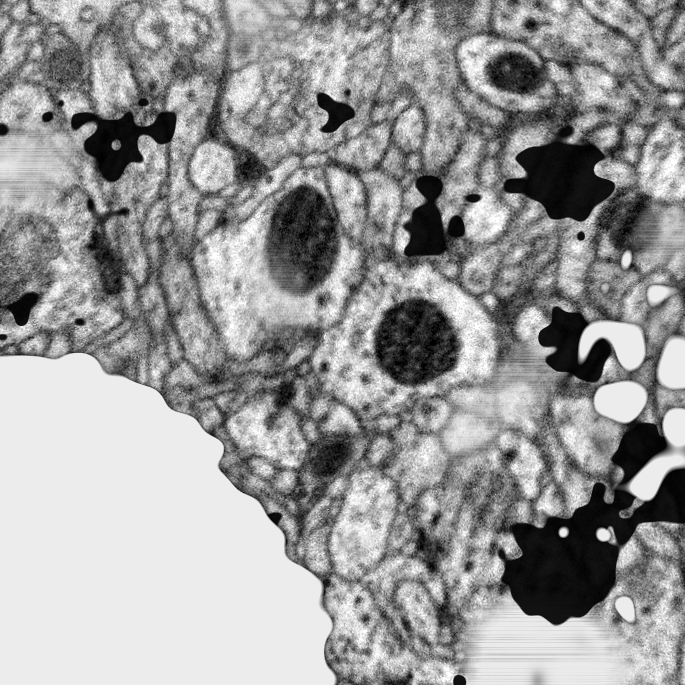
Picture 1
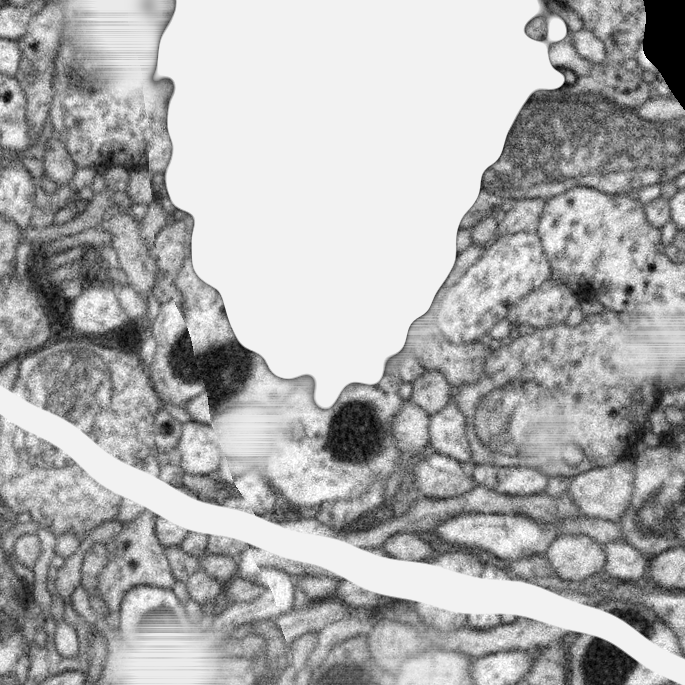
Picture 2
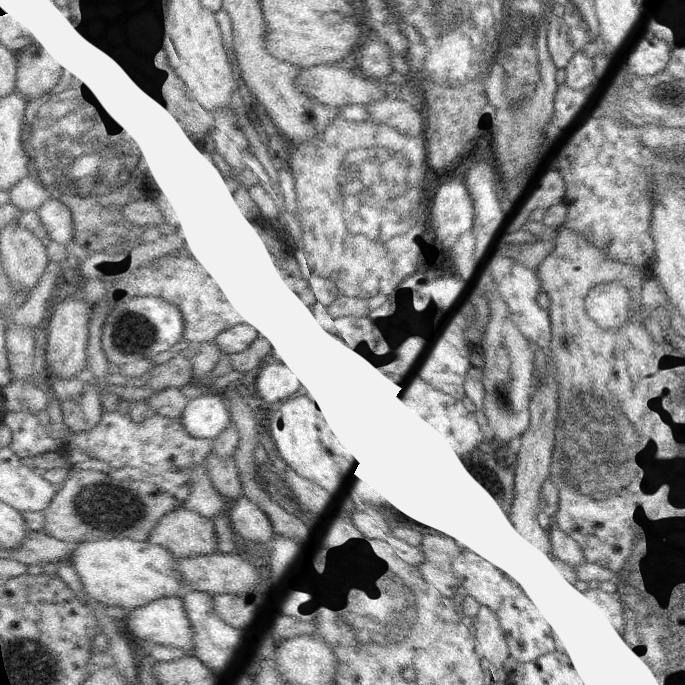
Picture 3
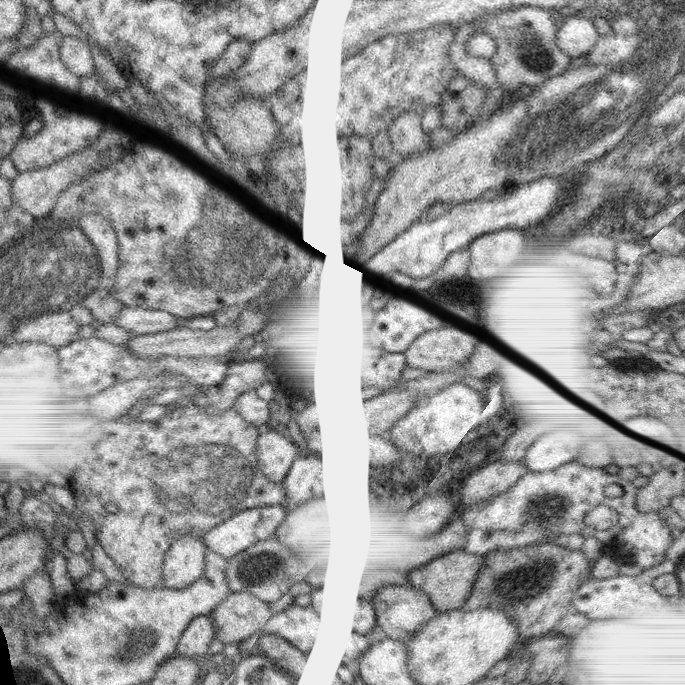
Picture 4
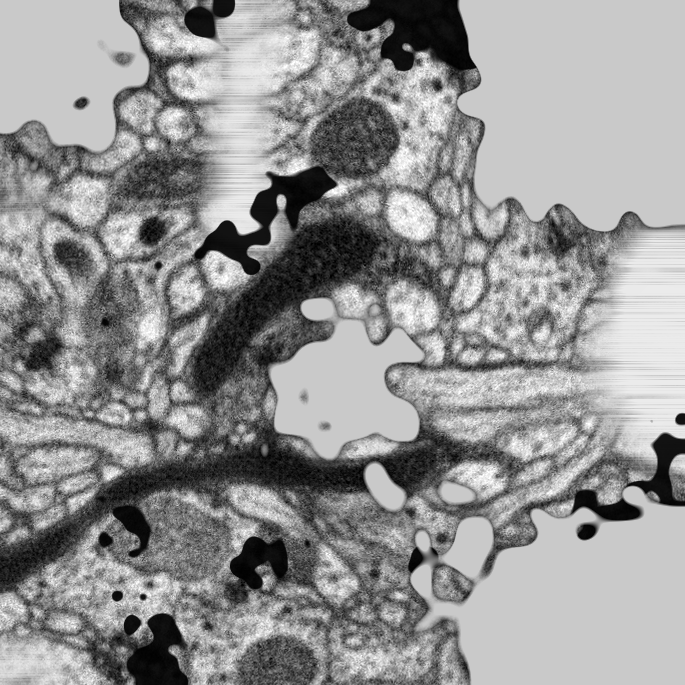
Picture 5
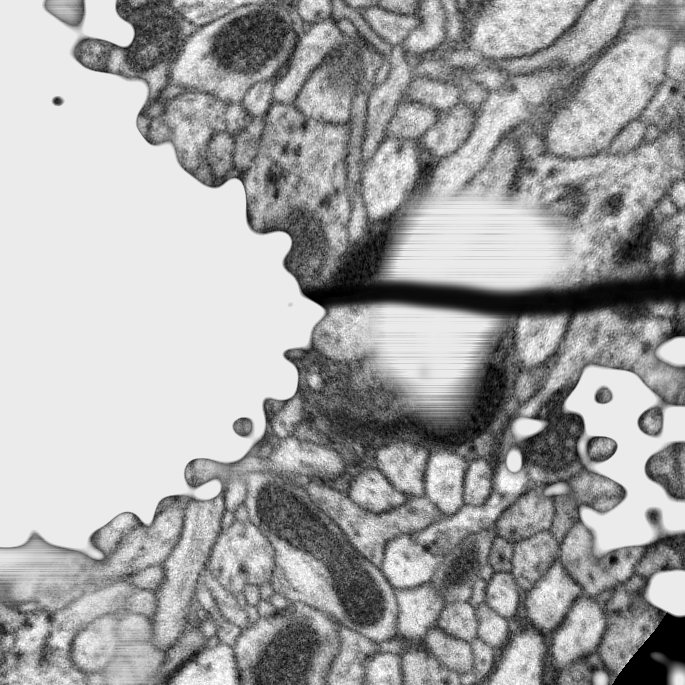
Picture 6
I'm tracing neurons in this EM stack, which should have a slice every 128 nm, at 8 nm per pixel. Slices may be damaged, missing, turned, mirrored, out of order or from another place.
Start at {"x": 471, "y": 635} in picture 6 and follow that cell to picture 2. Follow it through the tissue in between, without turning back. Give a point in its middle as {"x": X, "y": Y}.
{"x": 574, "y": 556}

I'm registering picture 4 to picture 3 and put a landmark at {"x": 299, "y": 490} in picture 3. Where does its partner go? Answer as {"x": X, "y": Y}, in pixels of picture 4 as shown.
{"x": 397, "y": 473}

